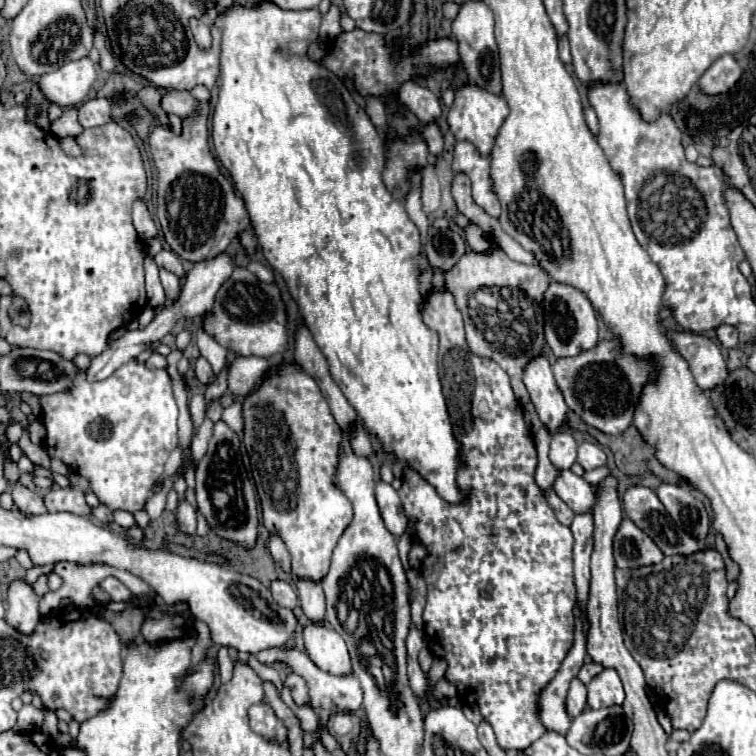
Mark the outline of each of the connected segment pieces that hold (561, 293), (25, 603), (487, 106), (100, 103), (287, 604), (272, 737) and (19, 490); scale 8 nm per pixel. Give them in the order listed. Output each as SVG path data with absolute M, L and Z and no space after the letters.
M550 282L544 292L544 336L556 358L576 356L582 350L590 350L598 342L598 322L590 300L574 286Z
M24 580L12 582L8 590L6 622L22 634L32 634L40 618L42 616L38 612L38 596L34 596L32 586L28 586Z
M462 86L456 92L456 100L448 112L448 124L456 140L468 140L476 146L480 156L490 156L494 140L506 116L508 116L508 104L504 102L502 96L488 94L486 90L480 90L478 86Z
M94 98L94 100L84 102L78 108L78 120L84 128L102 126L110 122L110 102L106 98Z
M274 580L272 586L270 586L270 592L274 596L274 602L278 606L284 606L284 608L294 608L298 604L298 596L296 596L296 590L288 584L288 582L282 582L282 580Z
M260 702L260 704L250 706L248 718L250 718L250 728L256 734L266 738L268 742L274 742L274 744L288 748L288 730L286 730L284 722L268 706L268 702Z
M20 480L10 486L10 494L14 498L16 508L22 510L24 514L46 514L44 500L36 492L32 492L24 484L20 484Z

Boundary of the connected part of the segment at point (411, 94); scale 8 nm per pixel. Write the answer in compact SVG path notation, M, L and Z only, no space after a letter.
M412 80L404 82L396 94L396 98L400 100L400 104L404 104L412 114L416 114L416 118L424 124L434 122L440 116L440 102L438 98L420 84L414 84Z

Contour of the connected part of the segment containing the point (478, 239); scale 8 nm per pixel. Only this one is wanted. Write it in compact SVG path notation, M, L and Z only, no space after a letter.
M470 224L464 232L466 232L466 240L468 240L468 246L470 246L472 252L476 252L476 254L486 254L486 252L490 252L490 250L494 248L492 238L490 238L488 234L484 234L476 224L474 224L474 226Z

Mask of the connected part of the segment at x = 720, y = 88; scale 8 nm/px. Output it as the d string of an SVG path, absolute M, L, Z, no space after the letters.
M732 54L718 58L700 78L700 86L706 94L722 94L728 92L738 78L742 76L742 68L734 60Z

